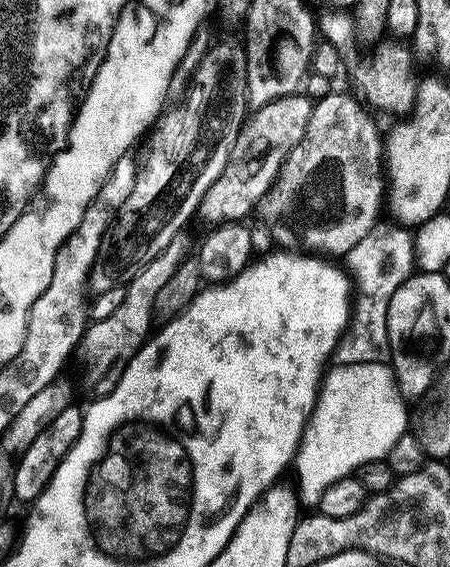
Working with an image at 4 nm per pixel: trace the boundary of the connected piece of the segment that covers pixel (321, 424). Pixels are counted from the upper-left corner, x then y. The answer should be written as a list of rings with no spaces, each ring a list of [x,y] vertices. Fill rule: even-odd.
[[[371,362],[370,364],[350,364],[349,366],[341,366],[339,364],[333,365],[331,369],[323,375],[316,399],[316,407],[312,409],[312,416],[308,420],[308,425],[304,427],[304,434],[300,437],[300,448],[296,451],[294,459],[294,471],[296,470],[296,482],[298,487],[298,498],[301,503],[304,502],[308,506],[315,507],[319,503],[322,492],[326,492],[326,488],[330,488],[330,484],[334,484],[338,480],[355,475],[361,466],[368,462],[378,461],[380,459],[387,459],[388,453],[396,446],[396,441],[404,434],[404,429],[409,429],[410,414],[408,418],[408,410],[406,407],[406,399],[400,392],[400,386],[396,383],[396,376],[391,365],[382,362]]]

